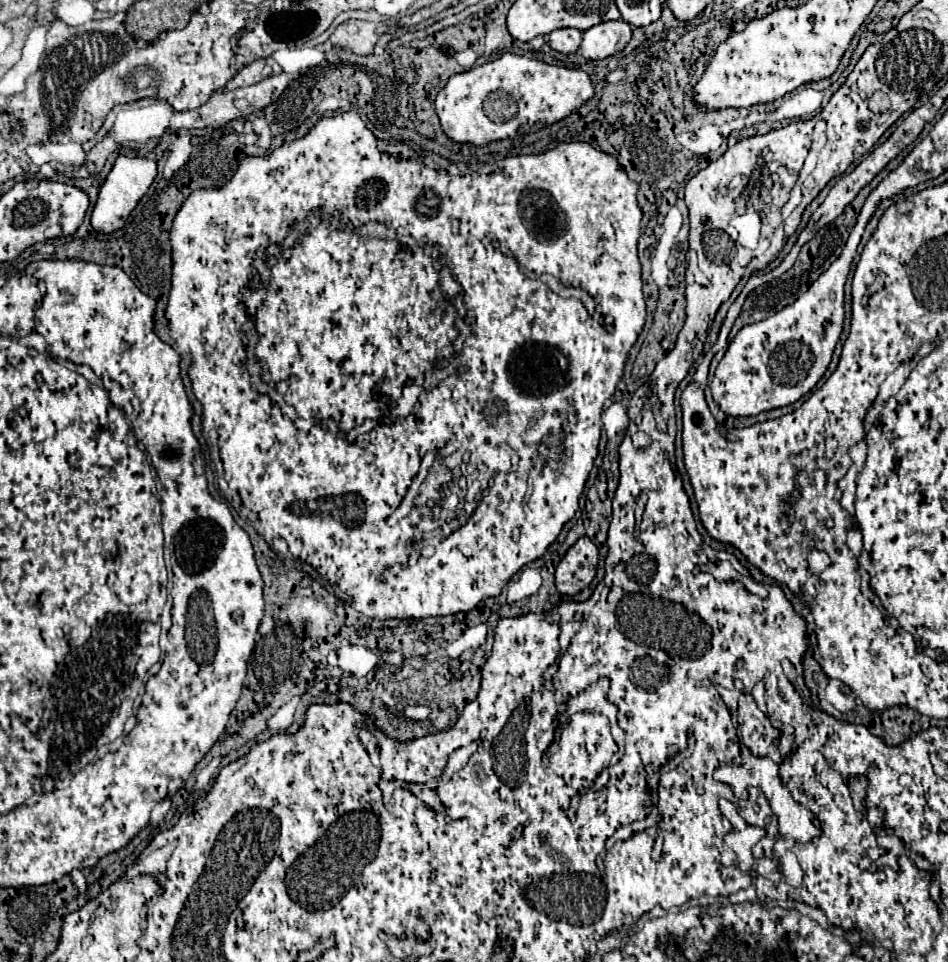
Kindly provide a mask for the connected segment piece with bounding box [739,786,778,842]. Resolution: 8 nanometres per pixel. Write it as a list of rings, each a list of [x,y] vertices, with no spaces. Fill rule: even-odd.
[[[750,786],[748,788],[748,795],[749,797],[745,801],[746,804],[739,808],[739,814],[747,825],[764,828],[766,830],[766,836],[764,838],[768,838],[768,830],[776,830],[776,836],[774,836],[775,842],[778,837],[778,822],[764,793],[760,788]],[[750,798],[756,798],[756,803],[760,807],[759,811],[754,811],[753,806],[750,806]]]

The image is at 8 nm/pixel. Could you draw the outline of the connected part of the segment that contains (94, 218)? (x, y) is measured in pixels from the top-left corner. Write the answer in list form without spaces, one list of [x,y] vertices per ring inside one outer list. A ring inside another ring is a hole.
[[[118,156],[118,160],[114,162],[114,166],[112,166],[108,178],[106,178],[106,182],[100,188],[96,206],[92,210],[92,216],[90,216],[92,228],[96,232],[102,232],[102,234],[110,234],[110,232],[122,228],[124,222],[126,222],[126,218],[130,216],[130,212],[136,208],[136,204],[140,202],[140,198],[150,188],[154,176],[156,176],[156,162],[154,160]]]

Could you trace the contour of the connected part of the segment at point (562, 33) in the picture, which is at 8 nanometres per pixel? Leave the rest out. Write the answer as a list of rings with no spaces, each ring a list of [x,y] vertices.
[[[560,28],[560,30],[554,30],[550,36],[548,36],[548,44],[552,50],[556,52],[562,52],[562,54],[572,54],[578,50],[582,42],[582,32],[580,30],[572,30],[572,28]]]

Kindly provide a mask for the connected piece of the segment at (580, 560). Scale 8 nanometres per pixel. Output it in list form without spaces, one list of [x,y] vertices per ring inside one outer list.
[[[588,536],[578,538],[578,542],[566,552],[566,556],[556,566],[556,588],[560,594],[574,596],[586,588],[596,576],[598,548]]]

